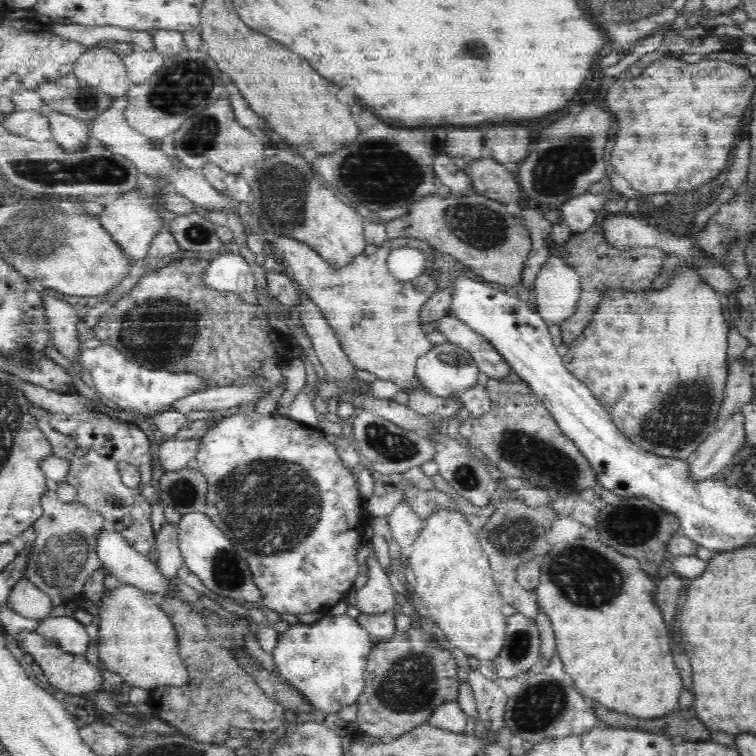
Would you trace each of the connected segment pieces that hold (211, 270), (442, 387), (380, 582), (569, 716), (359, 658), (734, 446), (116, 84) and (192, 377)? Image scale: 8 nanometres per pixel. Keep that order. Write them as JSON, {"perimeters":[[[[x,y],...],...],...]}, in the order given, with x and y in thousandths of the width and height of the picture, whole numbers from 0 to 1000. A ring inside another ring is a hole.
{"perimeters":[[[[296,336],[279,344],[270,362],[274,381],[317,390],[327,402],[343,402],[337,392],[339,373],[331,349],[317,336]]],[[[597,452],[574,456],[554,474],[549,491],[566,522],[582,526],[606,524],[638,501],[627,475]],[[590,474],[603,474],[603,481],[590,479]]],[[[499,737],[483,742],[487,751],[484,772],[472,780],[472,804],[481,812],[499,813],[525,804],[521,780]]],[[[733,870],[733,876],[722,884],[698,889],[690,901],[690,913],[671,923],[667,956],[681,980],[704,981],[706,985],[720,978],[772,972],[791,960],[792,951],[782,926],[772,923],[759,907],[758,899],[746,886],[745,876]]],[[[460,813],[430,815],[415,824],[396,824],[369,840],[358,862],[366,892],[397,915],[409,937],[425,946],[471,931],[481,915],[484,870],[495,851],[472,819]]],[[[974,545],[951,561],[921,598],[907,607],[913,611],[914,632],[934,634],[952,626],[985,585],[983,550],[980,545]]],[[[132,58],[111,69],[106,77],[101,78],[97,97],[101,99],[101,103],[106,104],[106,108],[123,114],[135,124],[148,130],[148,132],[168,127],[171,114],[173,112],[173,108],[169,106],[163,75],[148,69],[146,61],[142,60]]],[[[135,454],[123,462],[110,460],[106,476],[111,487],[119,492],[123,515],[134,529],[169,546],[206,549],[214,545],[216,540],[270,515],[274,509],[270,507],[270,497],[265,497],[259,491],[222,492],[217,488],[190,487],[168,476],[159,463],[153,463],[146,455]]]]}

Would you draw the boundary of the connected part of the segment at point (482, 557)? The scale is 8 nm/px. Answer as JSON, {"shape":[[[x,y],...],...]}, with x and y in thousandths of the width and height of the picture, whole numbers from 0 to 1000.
{"shape":[[[608,672],[579,673],[561,688],[561,701],[537,728],[550,766],[545,786],[562,810],[569,807],[565,813],[587,833],[597,856],[648,877],[665,856],[671,817],[661,808],[667,792],[651,762],[647,738]]]}

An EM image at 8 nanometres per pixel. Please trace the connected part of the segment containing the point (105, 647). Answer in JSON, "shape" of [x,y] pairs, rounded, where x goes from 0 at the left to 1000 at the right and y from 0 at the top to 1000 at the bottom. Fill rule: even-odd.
{"shape":[[[172,772],[139,780],[130,807],[128,861],[136,881],[175,909],[204,913],[230,910],[250,901],[237,869],[235,844],[226,817],[200,788]]]}

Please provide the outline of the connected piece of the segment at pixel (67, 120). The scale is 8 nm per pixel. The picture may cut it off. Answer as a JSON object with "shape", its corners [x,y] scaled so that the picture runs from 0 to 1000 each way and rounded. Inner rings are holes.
{"shape":[[[69,147],[65,152],[65,163],[74,187],[86,201],[98,204],[116,193],[115,169],[111,160],[90,153],[82,148]]]}

